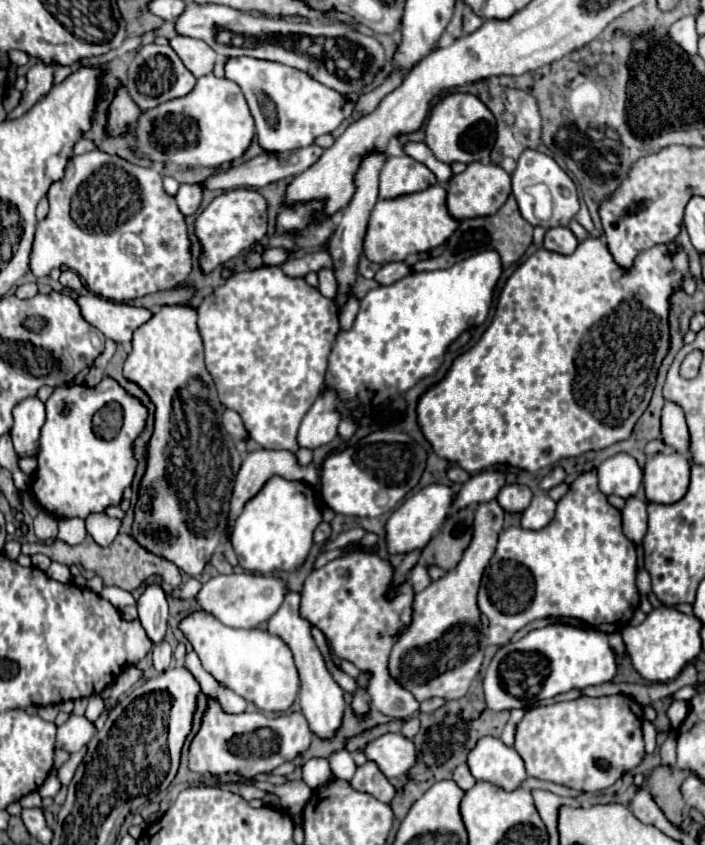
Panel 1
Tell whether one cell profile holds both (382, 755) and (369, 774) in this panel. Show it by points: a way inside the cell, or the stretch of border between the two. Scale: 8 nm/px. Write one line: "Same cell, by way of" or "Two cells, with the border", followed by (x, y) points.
Two cells, with the border (368, 761), (375, 762), (378, 765), (380, 772), (382, 772), (382, 774), (384, 774), (384, 776), (386, 776), (387, 779), (389, 779)

